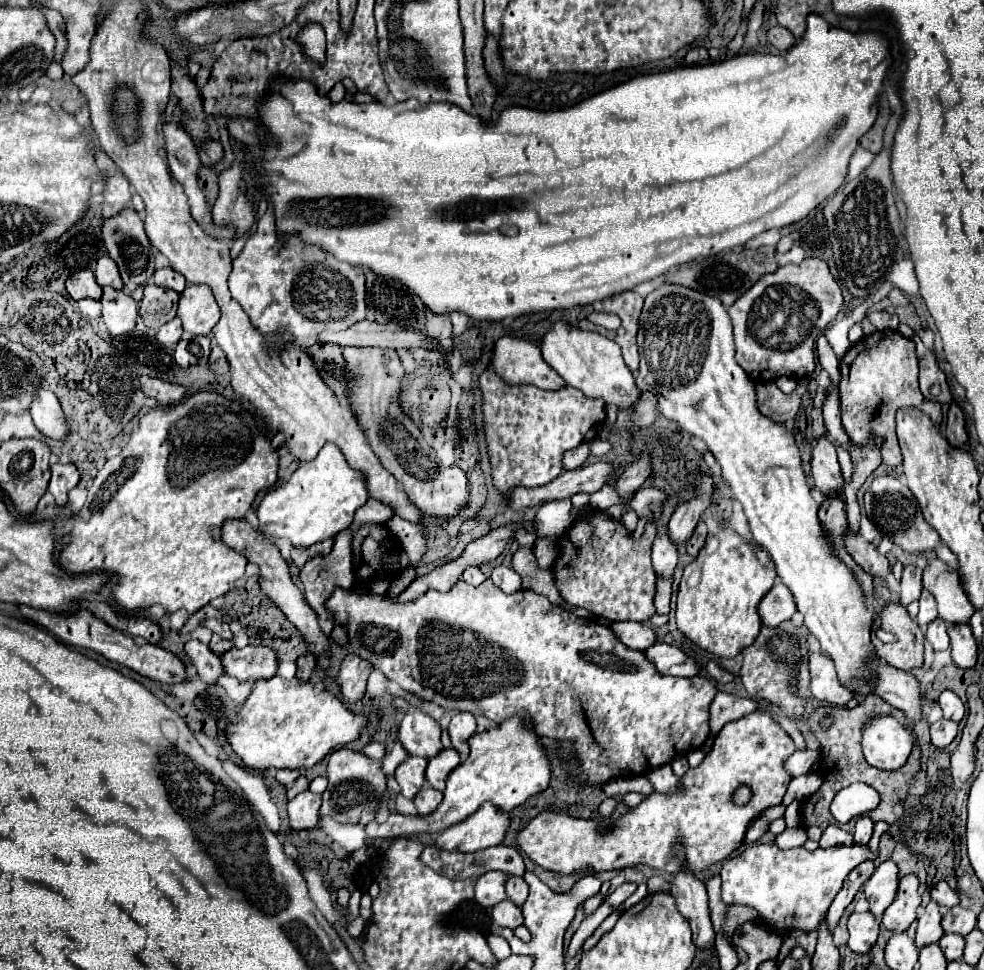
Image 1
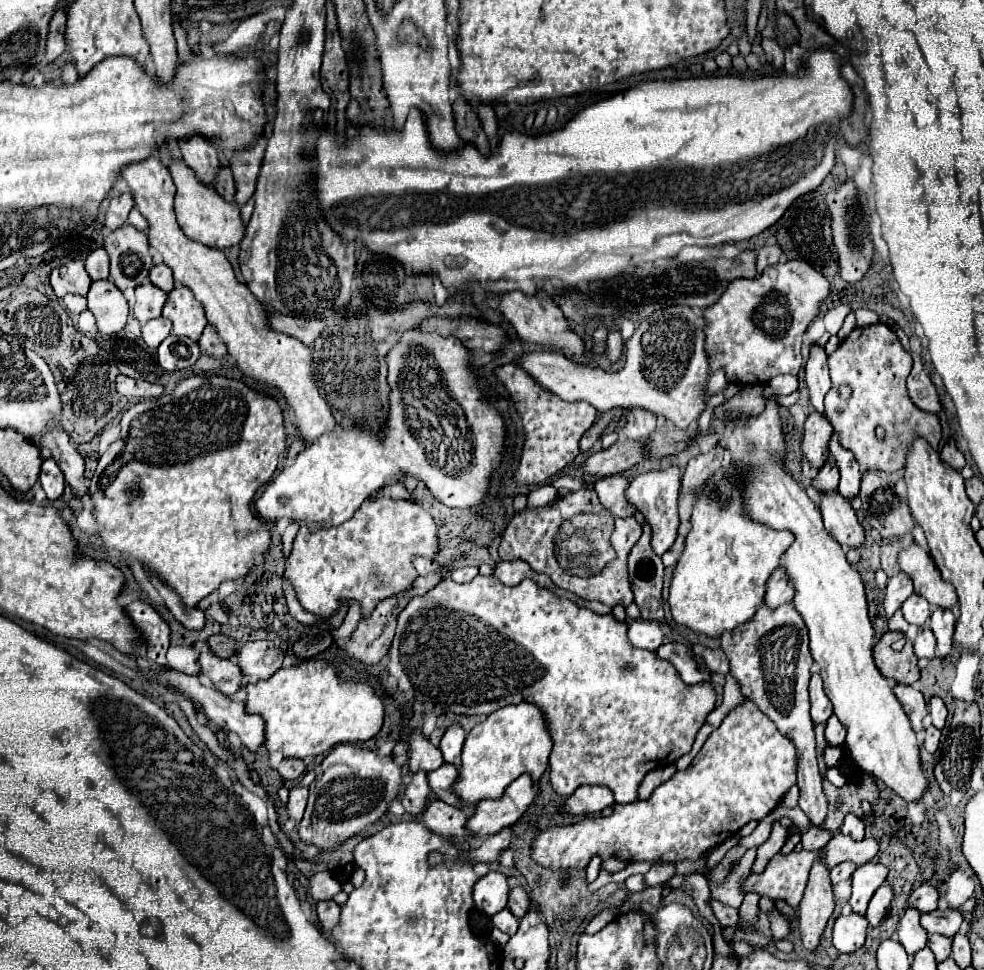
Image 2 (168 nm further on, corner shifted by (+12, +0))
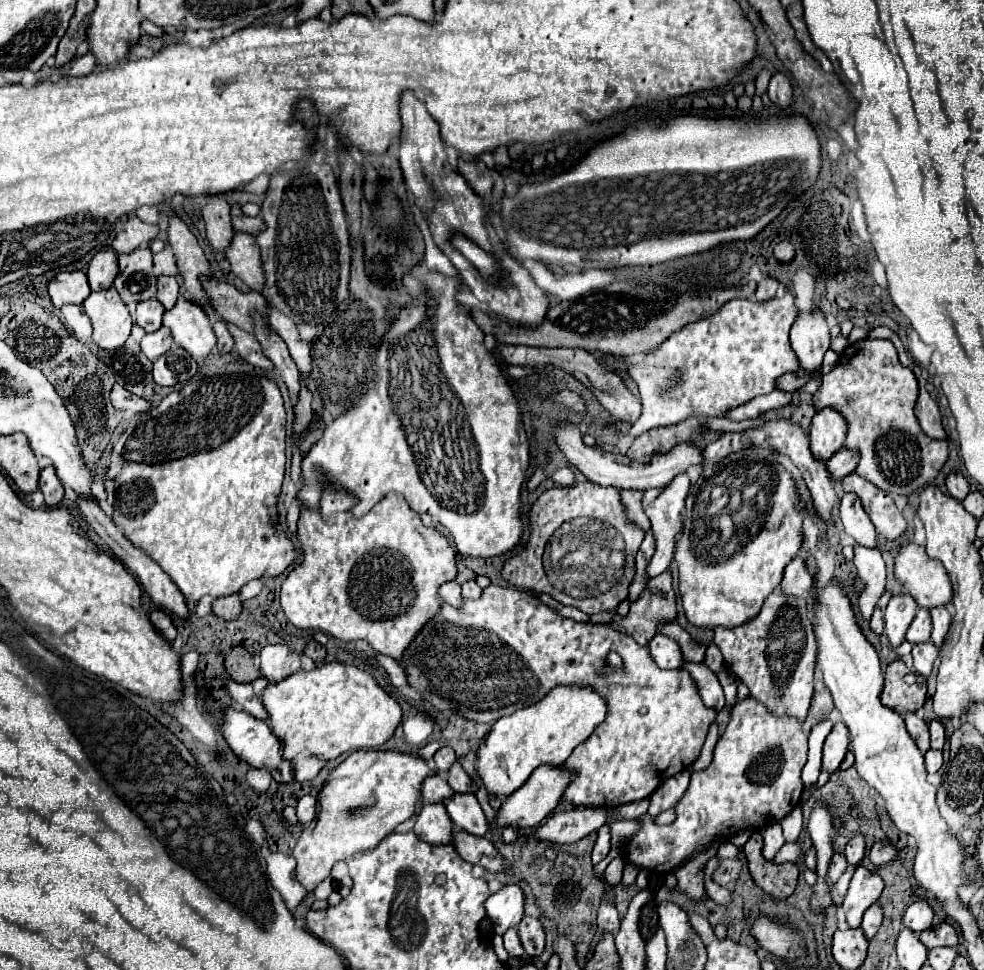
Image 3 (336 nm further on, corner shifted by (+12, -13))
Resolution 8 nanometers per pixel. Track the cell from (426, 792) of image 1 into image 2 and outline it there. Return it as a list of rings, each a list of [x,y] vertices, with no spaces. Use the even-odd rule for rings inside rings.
[[[430,800],[422,812],[422,822],[440,836],[468,836],[466,834],[466,814],[440,800]]]

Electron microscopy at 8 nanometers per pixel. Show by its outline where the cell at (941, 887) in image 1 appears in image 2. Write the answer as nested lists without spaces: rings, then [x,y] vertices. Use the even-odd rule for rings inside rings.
[[[922,884],[910,894],[910,904],[918,908],[922,914],[932,912],[938,908],[938,890],[930,884]]]

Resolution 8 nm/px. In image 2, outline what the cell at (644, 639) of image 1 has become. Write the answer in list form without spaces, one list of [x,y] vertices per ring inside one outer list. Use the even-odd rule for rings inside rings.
[[[630,620],[628,622],[628,640],[636,648],[644,650],[656,650],[662,644],[662,630],[656,622],[644,622],[644,620]]]

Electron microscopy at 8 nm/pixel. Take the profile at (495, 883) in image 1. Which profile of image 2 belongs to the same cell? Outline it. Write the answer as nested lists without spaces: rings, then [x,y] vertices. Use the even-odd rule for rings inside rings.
[[[488,872],[474,884],[474,904],[488,916],[506,908],[506,894],[508,882],[506,876],[500,872]]]

